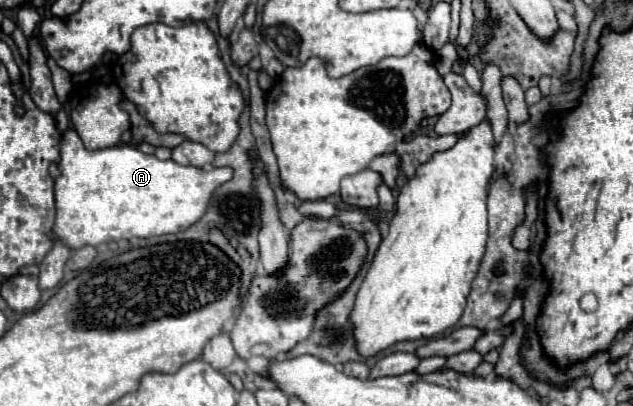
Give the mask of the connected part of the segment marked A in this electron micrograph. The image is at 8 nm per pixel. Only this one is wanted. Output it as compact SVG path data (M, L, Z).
M74 129L64 131L60 155L60 177L54 181L56 221L52 227L52 235L70 249L80 249L84 245L96 247L100 243L130 237L158 237L168 233L180 233L206 213L214 189L232 179L232 169L228 167L198 169L192 165L178 165L172 159L160 161L156 155L146 155L138 151L136 145L114 145L90 151L84 147L82 139Z

